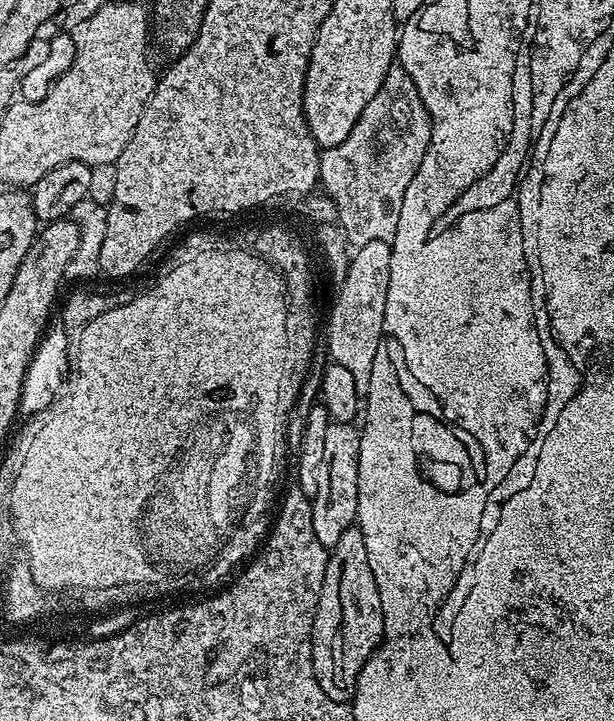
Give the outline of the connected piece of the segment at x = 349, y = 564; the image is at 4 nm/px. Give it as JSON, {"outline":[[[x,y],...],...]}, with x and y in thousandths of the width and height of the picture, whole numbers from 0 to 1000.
{"outline":[[[585,730],[562,735],[550,746],[544,770],[557,779],[557,807],[550,807],[550,824],[557,829],[557,874],[554,875],[554,928],[557,940],[578,950],[590,924],[612,906],[625,888],[625,859],[616,813],[609,807],[609,791],[603,791],[603,773],[596,768],[596,746]]]}

